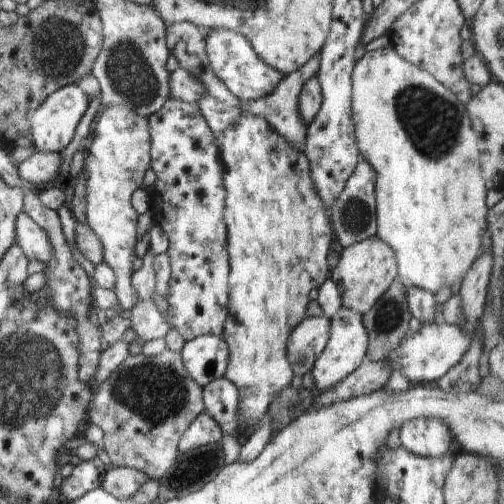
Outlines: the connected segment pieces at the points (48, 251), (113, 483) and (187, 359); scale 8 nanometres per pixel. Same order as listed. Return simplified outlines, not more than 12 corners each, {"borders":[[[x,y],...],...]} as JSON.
{"borders":[[[26,213],[15,222],[16,243],[28,260],[48,264],[48,235]],[[132,467],[104,472],[101,487],[119,499],[132,499],[149,478]],[[218,335],[185,341],[181,359],[202,388],[225,376],[229,346]]]}

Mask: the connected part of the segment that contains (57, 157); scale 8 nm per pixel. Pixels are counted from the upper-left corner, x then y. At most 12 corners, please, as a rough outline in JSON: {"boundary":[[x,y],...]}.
{"boundary":[[35,150],[18,166],[37,189],[61,174],[61,153]]}

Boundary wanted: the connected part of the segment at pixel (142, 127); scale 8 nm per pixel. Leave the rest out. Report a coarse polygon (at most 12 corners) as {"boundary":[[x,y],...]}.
{"boundary":[[110,105],[85,160],[85,217],[130,312],[148,119]]}

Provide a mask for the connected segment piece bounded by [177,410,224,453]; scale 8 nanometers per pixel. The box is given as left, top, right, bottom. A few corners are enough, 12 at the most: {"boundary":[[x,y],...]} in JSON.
{"boundary":[[204,410],[178,443],[180,453],[221,442],[220,425]]}

